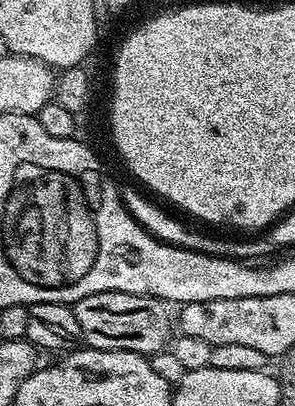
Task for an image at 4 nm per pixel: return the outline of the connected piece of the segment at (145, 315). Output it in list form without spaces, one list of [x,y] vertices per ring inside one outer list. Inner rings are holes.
[[[118,291],[91,293],[91,297],[83,297],[71,308],[79,323],[84,346],[95,351],[130,351],[150,357],[166,350],[171,339],[170,308],[162,300],[150,295]]]

